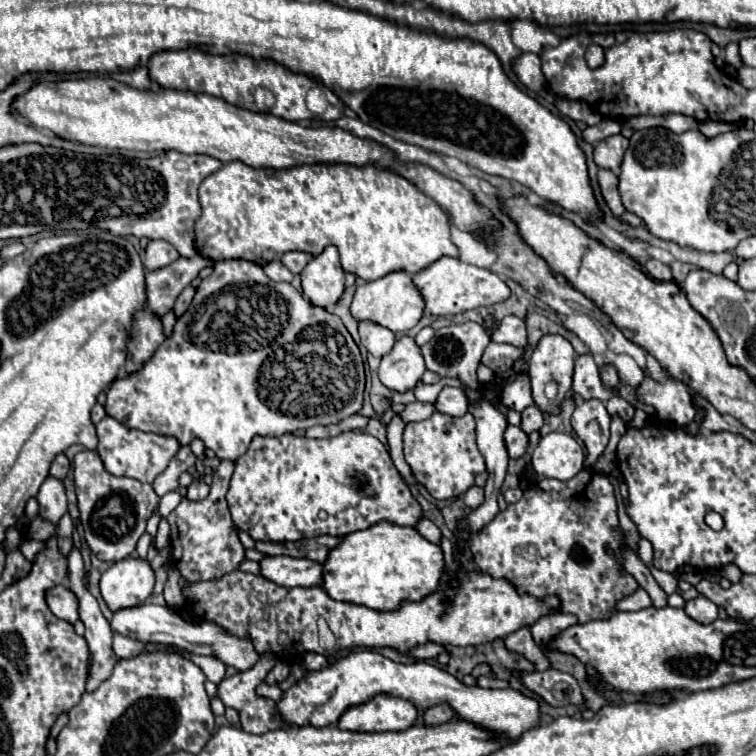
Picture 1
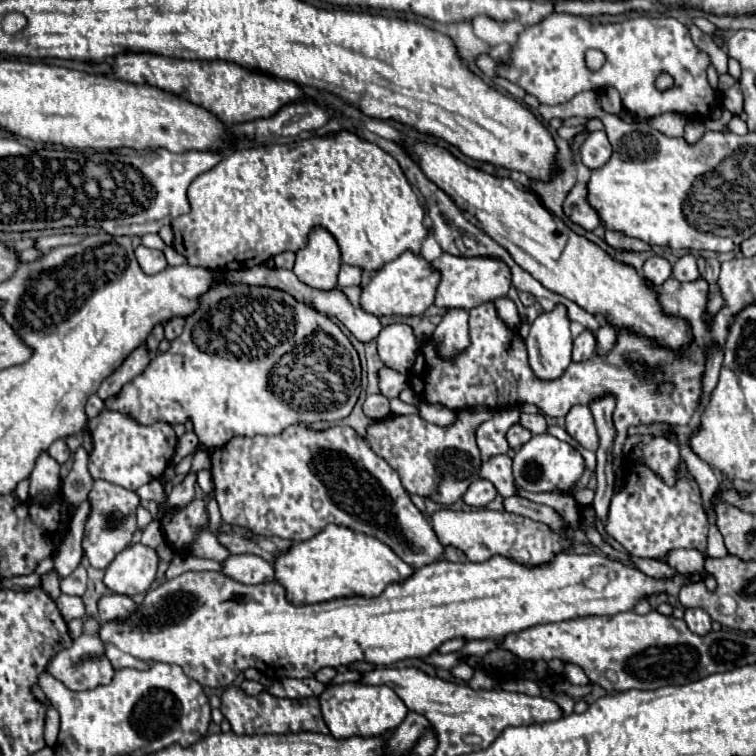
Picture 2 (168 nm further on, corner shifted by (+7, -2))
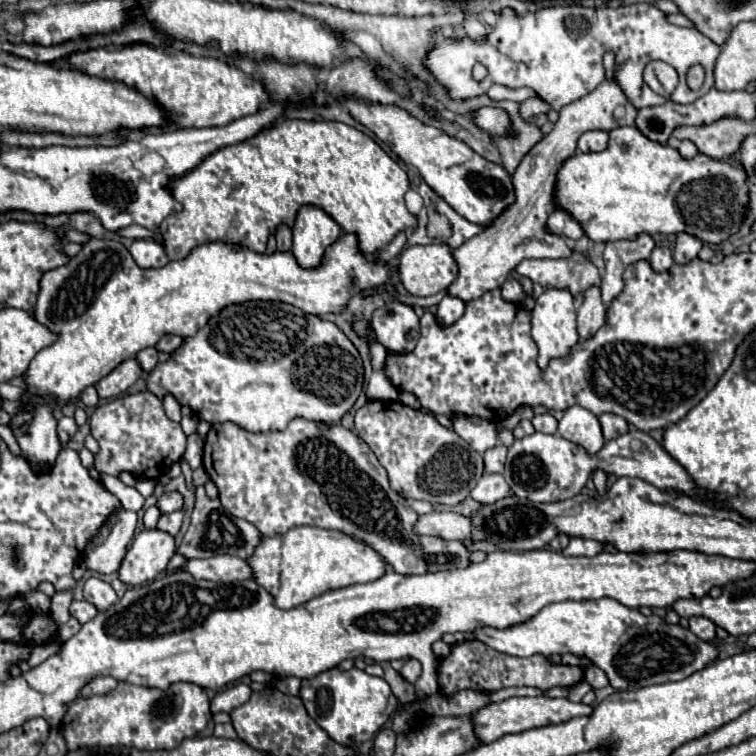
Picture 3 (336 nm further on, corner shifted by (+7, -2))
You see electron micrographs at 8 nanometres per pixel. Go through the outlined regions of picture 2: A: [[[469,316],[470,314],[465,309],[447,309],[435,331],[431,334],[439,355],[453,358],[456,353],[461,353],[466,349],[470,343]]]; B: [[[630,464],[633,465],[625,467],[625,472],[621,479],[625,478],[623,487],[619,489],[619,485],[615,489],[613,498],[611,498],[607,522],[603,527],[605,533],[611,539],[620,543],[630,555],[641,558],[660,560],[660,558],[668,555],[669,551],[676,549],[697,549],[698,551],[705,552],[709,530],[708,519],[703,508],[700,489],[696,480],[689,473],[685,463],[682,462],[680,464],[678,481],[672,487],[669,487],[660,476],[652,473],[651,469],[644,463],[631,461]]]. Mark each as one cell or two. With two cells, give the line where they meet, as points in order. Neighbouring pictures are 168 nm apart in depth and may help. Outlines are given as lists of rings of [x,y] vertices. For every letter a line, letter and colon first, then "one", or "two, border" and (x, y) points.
A: one
B: one

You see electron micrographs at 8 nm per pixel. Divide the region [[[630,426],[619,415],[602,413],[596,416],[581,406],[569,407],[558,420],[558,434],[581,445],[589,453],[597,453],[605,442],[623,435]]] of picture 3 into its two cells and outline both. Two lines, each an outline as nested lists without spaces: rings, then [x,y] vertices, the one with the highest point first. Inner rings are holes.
[[[577,405],[569,407],[562,419],[559,418],[558,434],[567,441],[581,445],[589,453],[597,453],[606,442],[598,416]]]
[[[602,413],[601,416],[598,416],[598,420],[606,442],[619,437],[619,435],[623,435],[631,428],[623,417],[619,417],[619,415],[614,413]]]

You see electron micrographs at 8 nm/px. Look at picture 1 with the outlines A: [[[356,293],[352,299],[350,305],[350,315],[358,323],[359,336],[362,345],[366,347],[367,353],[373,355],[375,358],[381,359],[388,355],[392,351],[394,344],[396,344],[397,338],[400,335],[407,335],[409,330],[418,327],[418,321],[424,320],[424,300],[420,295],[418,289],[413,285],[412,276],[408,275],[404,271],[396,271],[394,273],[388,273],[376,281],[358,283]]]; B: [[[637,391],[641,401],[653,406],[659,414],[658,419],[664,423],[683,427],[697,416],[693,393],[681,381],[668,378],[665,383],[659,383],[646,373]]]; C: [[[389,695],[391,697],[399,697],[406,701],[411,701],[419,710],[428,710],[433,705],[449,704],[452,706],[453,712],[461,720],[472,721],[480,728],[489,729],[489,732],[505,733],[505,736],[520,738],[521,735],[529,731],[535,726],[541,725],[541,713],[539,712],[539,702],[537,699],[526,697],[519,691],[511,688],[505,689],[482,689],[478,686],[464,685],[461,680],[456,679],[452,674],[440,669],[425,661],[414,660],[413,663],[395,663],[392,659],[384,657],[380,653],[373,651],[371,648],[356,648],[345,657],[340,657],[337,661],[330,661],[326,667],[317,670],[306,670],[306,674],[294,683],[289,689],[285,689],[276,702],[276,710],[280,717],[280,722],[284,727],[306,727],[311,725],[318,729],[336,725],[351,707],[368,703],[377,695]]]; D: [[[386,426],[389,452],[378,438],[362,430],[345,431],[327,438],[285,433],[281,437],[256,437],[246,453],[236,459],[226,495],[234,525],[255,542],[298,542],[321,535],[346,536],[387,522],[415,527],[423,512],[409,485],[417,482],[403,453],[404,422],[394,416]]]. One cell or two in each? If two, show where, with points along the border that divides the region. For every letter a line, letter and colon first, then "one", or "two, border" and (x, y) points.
A: two, border (358, 324), (361, 321), (370, 321), (373, 324), (389, 328), (398, 335)
B: one
C: one
D: two, border (389, 452), (394, 466), (407, 484)

